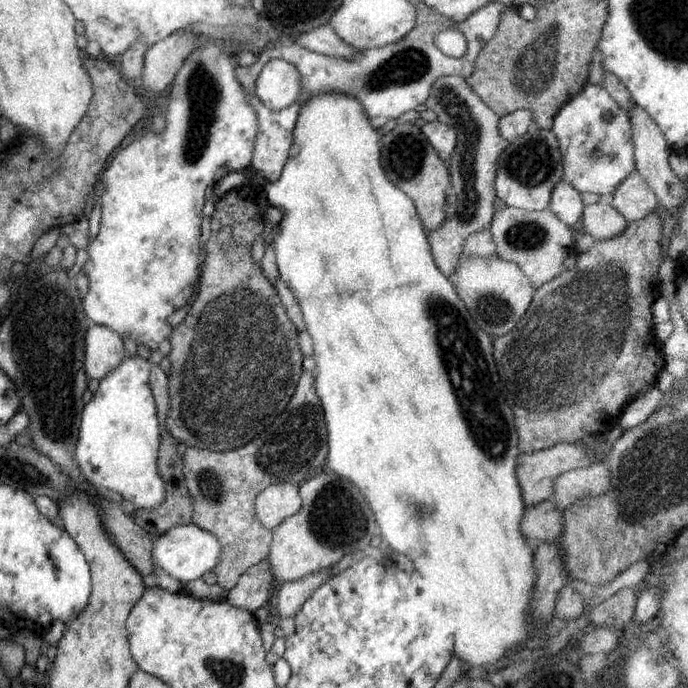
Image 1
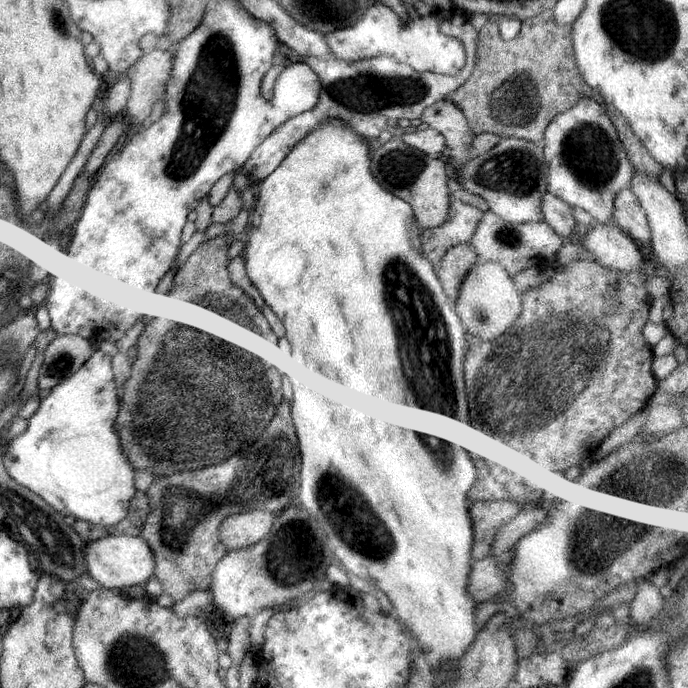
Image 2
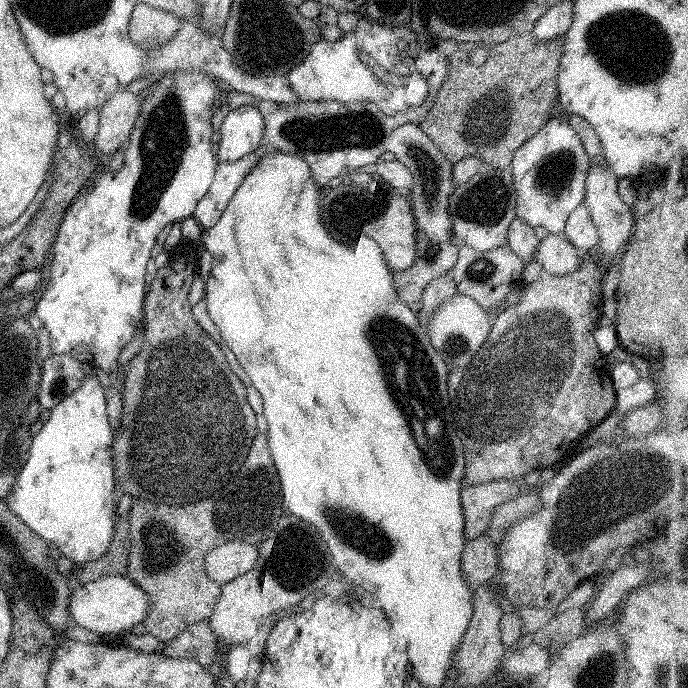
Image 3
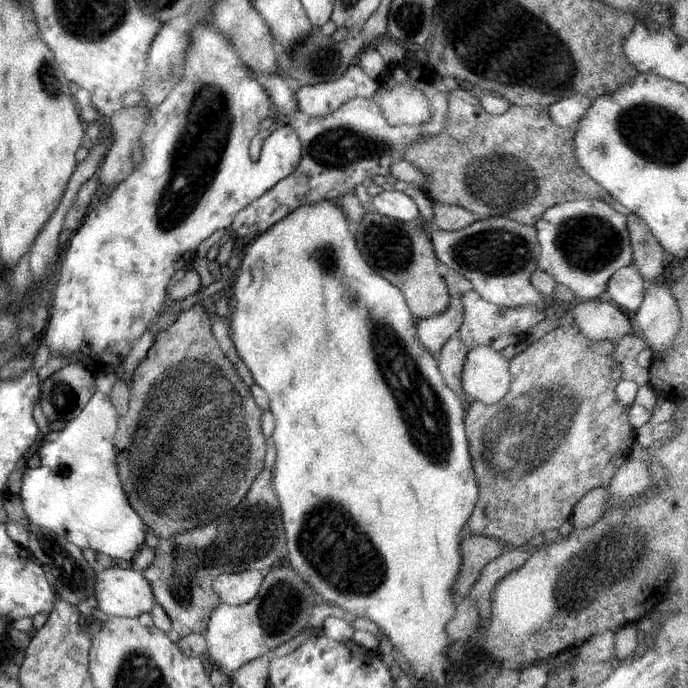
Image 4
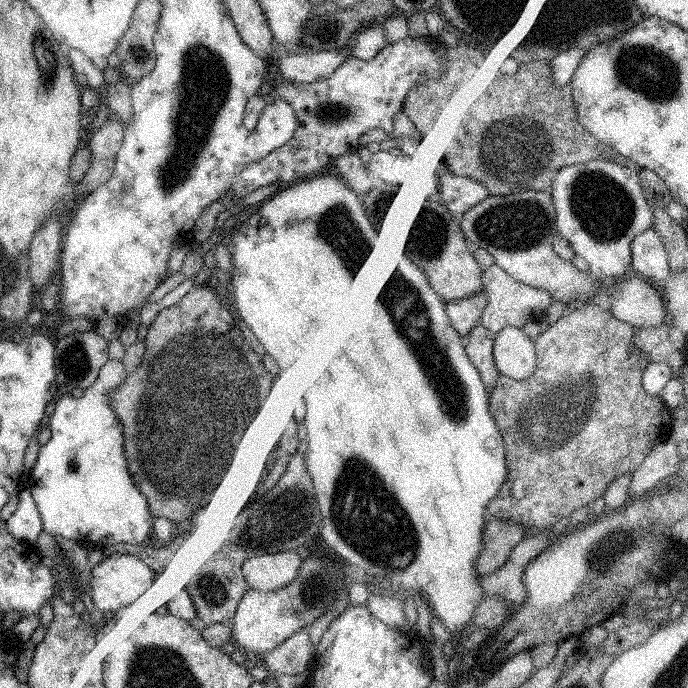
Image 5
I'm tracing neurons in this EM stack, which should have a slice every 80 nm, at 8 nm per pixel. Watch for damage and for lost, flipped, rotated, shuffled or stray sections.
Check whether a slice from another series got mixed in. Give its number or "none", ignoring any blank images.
none

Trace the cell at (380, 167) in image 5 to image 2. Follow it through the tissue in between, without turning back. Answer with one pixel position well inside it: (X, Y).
(426, 140)

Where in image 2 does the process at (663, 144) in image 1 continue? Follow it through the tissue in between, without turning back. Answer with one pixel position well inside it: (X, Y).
(671, 241)

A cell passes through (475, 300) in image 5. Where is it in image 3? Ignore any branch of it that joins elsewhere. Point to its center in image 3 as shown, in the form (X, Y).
(413, 149)

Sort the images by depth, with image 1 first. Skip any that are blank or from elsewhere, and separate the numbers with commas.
1, 3, 2, 4, 5

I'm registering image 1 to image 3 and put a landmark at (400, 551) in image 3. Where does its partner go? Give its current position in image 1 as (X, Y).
(446, 517)

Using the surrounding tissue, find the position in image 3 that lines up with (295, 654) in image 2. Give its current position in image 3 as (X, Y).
(302, 660)

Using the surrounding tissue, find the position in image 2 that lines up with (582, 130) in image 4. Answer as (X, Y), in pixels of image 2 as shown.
(572, 32)

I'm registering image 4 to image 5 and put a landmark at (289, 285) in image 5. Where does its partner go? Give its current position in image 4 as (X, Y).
(282, 321)

